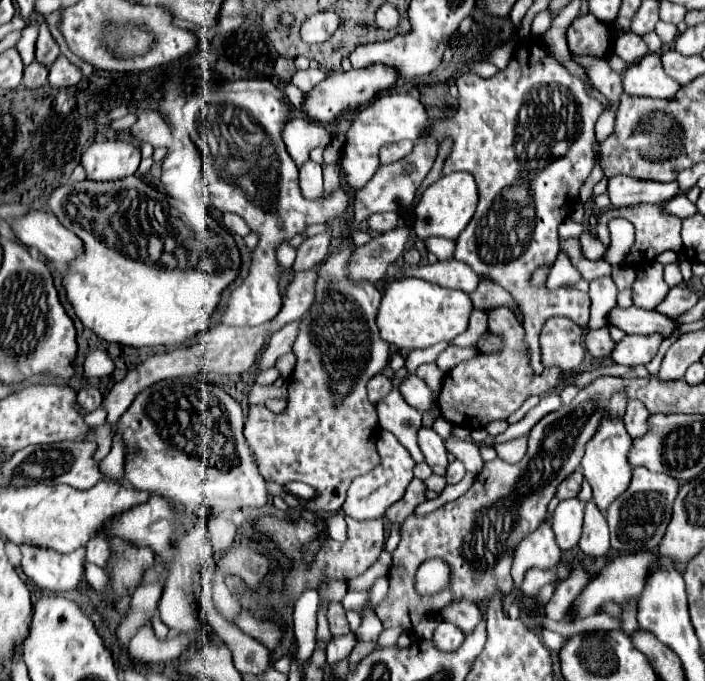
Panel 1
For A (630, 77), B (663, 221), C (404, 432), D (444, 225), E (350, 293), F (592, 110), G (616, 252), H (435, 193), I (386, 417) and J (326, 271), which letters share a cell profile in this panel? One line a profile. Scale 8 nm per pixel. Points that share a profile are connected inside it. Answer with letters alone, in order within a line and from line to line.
A
B
C I
D H
E J
F
G

